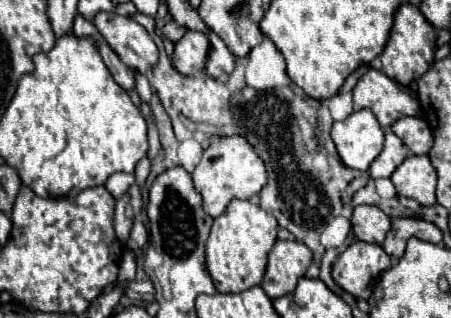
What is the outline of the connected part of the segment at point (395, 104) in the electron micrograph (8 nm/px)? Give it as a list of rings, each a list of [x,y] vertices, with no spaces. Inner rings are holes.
[[[377,69],[367,71],[357,81],[353,89],[353,103],[355,111],[371,109],[381,127],[389,127],[401,117],[417,115],[421,109],[417,93]]]

